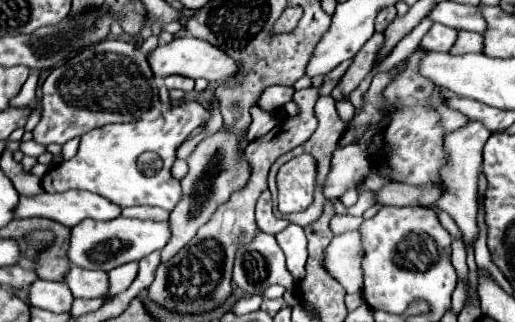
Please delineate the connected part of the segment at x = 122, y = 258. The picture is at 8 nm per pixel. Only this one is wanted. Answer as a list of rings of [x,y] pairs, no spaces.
[[[117,217],[109,223],[81,223],[81,227],[71,229],[71,241],[69,241],[69,259],[73,265],[83,269],[101,269],[111,271],[119,265],[141,261],[153,251],[161,251],[171,237],[169,221],[153,221],[153,219],[127,219]]]

